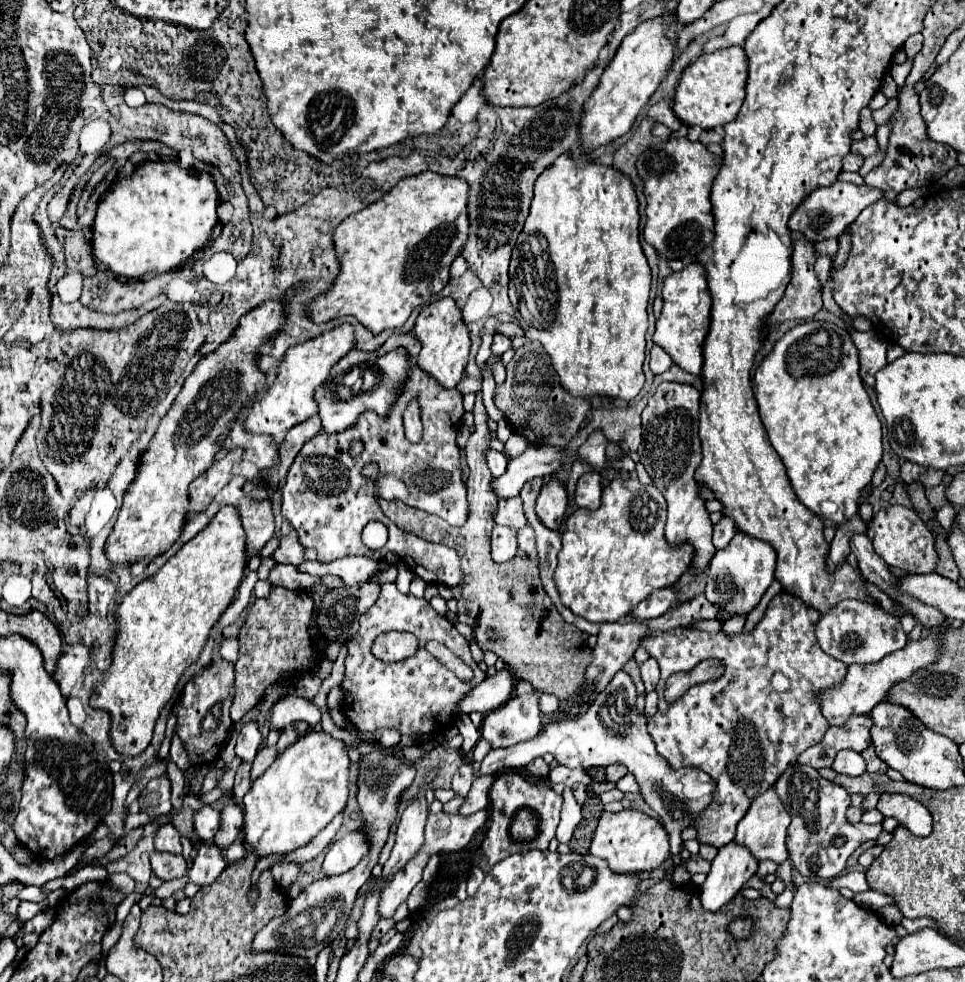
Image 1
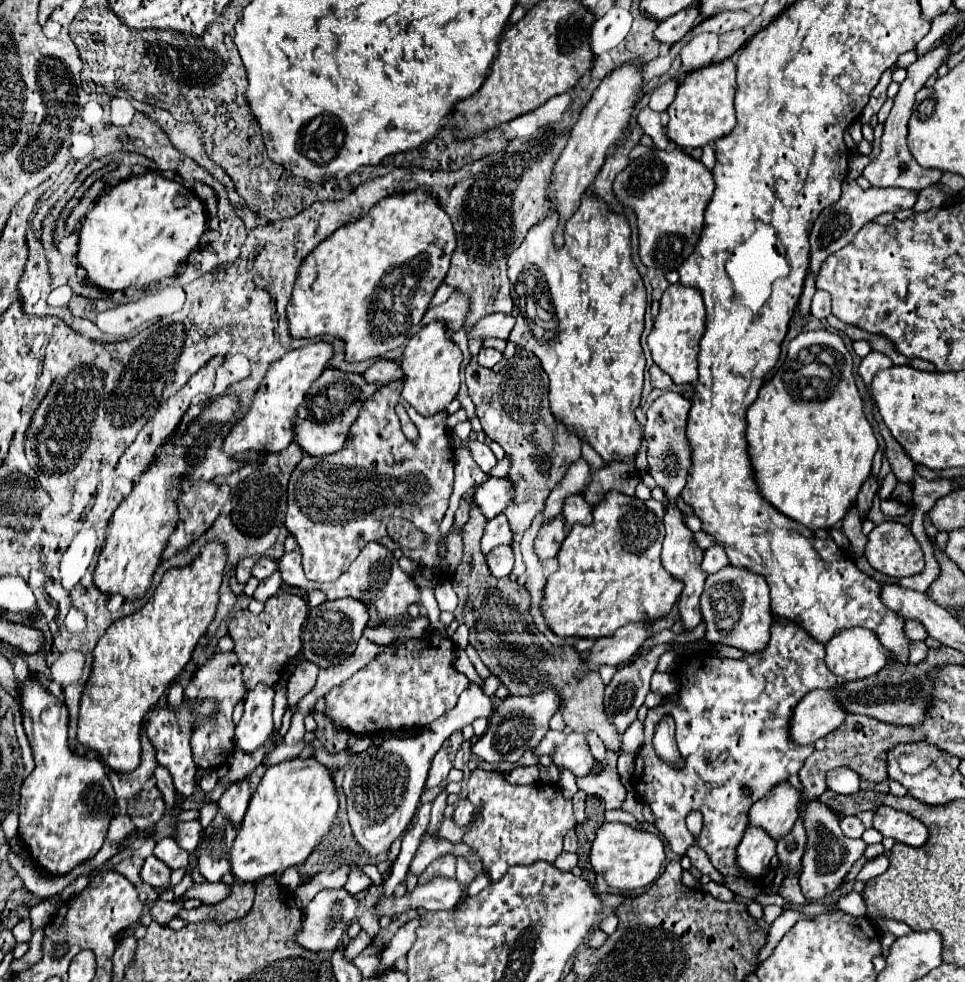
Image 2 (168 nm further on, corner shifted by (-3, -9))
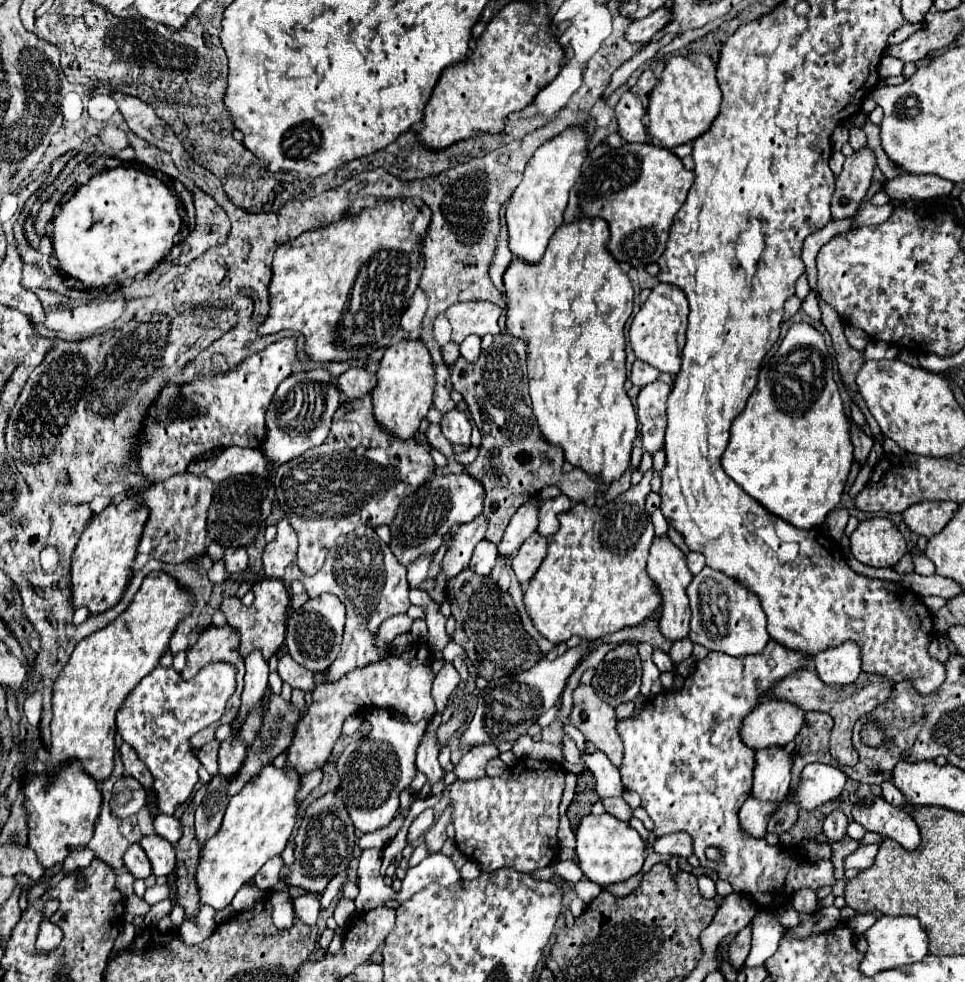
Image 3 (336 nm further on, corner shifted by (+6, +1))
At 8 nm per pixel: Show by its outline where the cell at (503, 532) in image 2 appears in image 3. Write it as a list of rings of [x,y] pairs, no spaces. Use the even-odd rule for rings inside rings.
[[[478,516],[474,518],[472,522],[468,524],[462,524],[458,528],[458,532],[454,534],[452,542],[448,542],[448,552],[444,556],[444,562],[442,562],[442,568],[444,568],[444,576],[440,574],[436,578],[438,586],[436,590],[430,592],[430,596],[442,604],[446,598],[444,598],[444,590],[446,590],[446,584],[450,578],[454,578],[460,570],[464,570],[472,558],[472,552],[476,548],[476,544],[484,538],[486,534],[486,528],[488,528],[488,522],[484,516]]]

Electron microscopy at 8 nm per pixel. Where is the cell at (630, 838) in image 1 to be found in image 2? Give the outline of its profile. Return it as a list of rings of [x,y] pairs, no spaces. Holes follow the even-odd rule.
[[[609,822],[597,830],[589,852],[589,862],[611,888],[637,890],[649,886],[661,874],[661,866],[665,862],[665,846],[657,834],[635,830],[621,822]]]

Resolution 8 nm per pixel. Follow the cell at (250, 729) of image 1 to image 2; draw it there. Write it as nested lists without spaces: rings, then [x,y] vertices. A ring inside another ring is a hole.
[[[257,684],[245,698],[245,714],[235,728],[235,746],[255,752],[273,734],[273,688]]]

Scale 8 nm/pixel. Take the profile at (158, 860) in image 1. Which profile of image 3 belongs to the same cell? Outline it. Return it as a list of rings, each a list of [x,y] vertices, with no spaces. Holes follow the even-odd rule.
[[[132,844],[126,854],[124,854],[124,864],[126,868],[136,876],[136,878],[148,878],[152,874],[152,866],[150,860],[146,858],[144,850],[140,848],[140,844]]]

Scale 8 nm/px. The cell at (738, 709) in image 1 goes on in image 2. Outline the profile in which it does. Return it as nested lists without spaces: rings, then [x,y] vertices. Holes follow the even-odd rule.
[[[775,618],[773,626],[771,626],[771,640],[769,640],[769,646],[767,646],[767,650],[763,650],[761,654],[745,654],[745,656],[739,658],[739,660],[701,656],[701,658],[697,658],[697,660],[685,664],[683,668],[679,668],[677,676],[687,678],[687,680],[681,684],[679,704],[677,704],[677,706],[667,704],[667,706],[657,706],[657,708],[649,710],[649,714],[647,714],[647,718],[645,718],[645,722],[643,722],[643,724],[645,724],[645,742],[643,742],[643,746],[639,748],[637,756],[635,756],[635,770],[633,770],[633,778],[631,778],[631,782],[633,782],[633,786],[635,786],[635,792],[641,796],[643,802],[649,802],[649,806],[651,806],[651,810],[653,810],[653,816],[655,816],[655,828],[665,836],[669,848],[671,848],[675,854],[681,854],[681,856],[683,856],[685,850],[687,850],[693,842],[697,842],[697,844],[707,852],[707,856],[709,856],[709,860],[711,860],[711,864],[715,866],[717,872],[721,872],[723,876],[741,878],[741,876],[739,876],[739,868],[735,868],[735,848],[739,846],[739,842],[741,842],[741,838],[743,838],[743,832],[745,832],[745,826],[747,826],[747,812],[749,812],[751,804],[755,804],[761,796],[765,796],[777,782],[787,780],[789,776],[797,774],[799,768],[803,766],[803,762],[807,760],[807,756],[813,752],[813,746],[795,746],[795,744],[791,742],[791,738],[789,738],[789,720],[791,720],[791,714],[793,714],[795,704],[797,704],[807,692],[811,692],[811,690],[815,690],[815,688],[831,688],[833,684],[837,684],[837,678],[835,678],[833,672],[825,666],[823,658],[825,658],[825,646],[823,646],[823,644],[815,642],[815,640],[813,640],[805,630],[801,630],[797,624]],[[665,714],[671,714],[671,716],[675,718],[675,724],[677,724],[675,738],[677,738],[677,746],[679,746],[681,758],[685,760],[685,764],[683,764],[681,768],[675,768],[673,764],[663,762],[663,760],[655,754],[655,750],[653,750],[653,746],[651,746],[651,738],[653,738],[655,726],[657,726],[657,722],[659,722]],[[695,810],[703,814],[703,830],[701,830],[699,838],[693,838],[691,832],[687,830],[687,824],[685,824],[687,814],[689,814],[689,812],[695,812]]]

